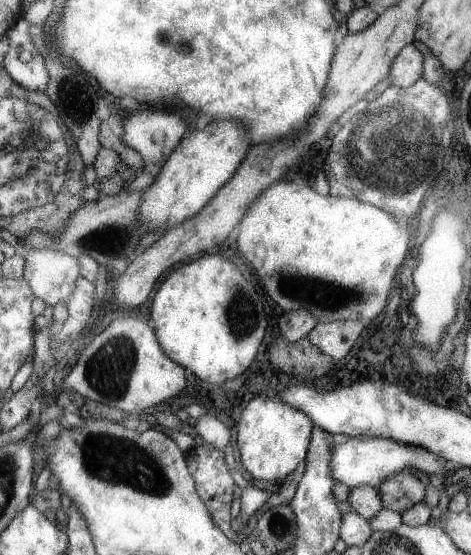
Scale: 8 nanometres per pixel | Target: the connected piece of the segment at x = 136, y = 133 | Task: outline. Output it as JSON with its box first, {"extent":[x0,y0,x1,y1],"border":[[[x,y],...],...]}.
{"extent":[121,112,186,172],"border":[[[136,112],[124,122],[124,136],[121,136],[122,146],[134,149],[151,167],[152,160],[158,158],[158,172],[168,161],[176,149],[176,144],[182,140],[186,132],[186,124],[174,116],[164,112]]]}

